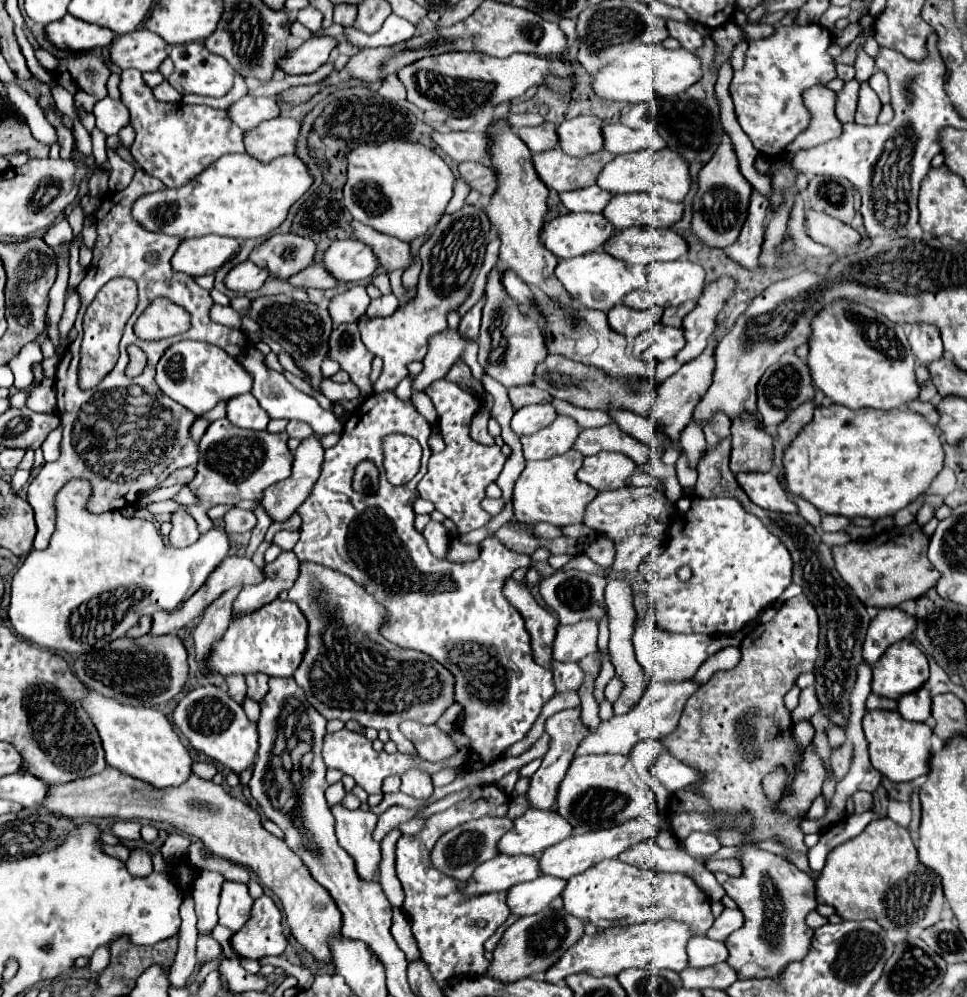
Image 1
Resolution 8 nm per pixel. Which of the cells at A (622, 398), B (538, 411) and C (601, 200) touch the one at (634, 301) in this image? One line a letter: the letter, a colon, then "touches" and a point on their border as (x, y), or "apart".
A: apart
B: apart
C: apart

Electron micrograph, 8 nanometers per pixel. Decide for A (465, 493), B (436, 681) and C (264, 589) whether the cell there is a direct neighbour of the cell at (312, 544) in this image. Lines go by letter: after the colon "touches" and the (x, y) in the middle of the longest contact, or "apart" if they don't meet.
A: touches (424, 475)
B: touches (387, 619)
C: touches (295, 555)

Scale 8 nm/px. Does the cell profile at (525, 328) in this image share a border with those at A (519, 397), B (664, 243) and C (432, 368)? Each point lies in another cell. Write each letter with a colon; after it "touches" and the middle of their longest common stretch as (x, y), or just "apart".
A: touches (520, 384)
B: apart
C: touches (478, 359)

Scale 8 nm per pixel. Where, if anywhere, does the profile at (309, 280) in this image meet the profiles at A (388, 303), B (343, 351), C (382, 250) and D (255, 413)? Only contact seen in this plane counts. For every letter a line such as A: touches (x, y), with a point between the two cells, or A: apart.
A: apart
B: apart
C: apart
D: apart

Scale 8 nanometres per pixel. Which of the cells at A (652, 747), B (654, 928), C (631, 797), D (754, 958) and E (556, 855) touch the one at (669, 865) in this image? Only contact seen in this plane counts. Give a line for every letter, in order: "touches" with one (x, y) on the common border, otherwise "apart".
A: apart
B: apart
C: apart
D: touches (723, 889)
E: touches (633, 844)

